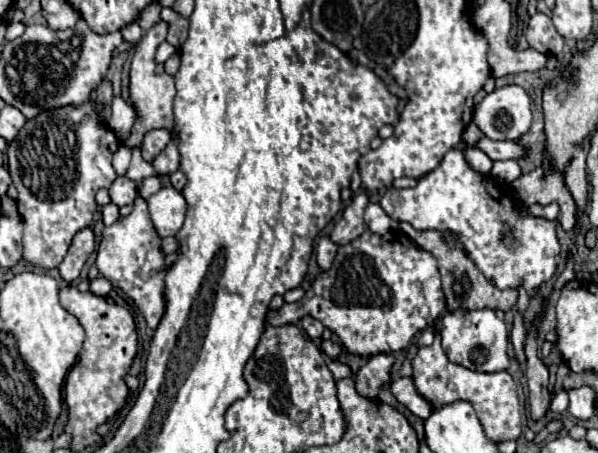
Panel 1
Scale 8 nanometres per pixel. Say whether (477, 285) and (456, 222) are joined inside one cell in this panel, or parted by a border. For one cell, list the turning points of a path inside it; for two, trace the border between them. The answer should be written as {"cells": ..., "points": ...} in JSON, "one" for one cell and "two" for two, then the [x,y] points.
{"cells":"two","points":[[438,230],[449,230],[450,232],[457,233],[468,256],[474,259],[475,265],[478,266],[480,272],[497,287]]}

